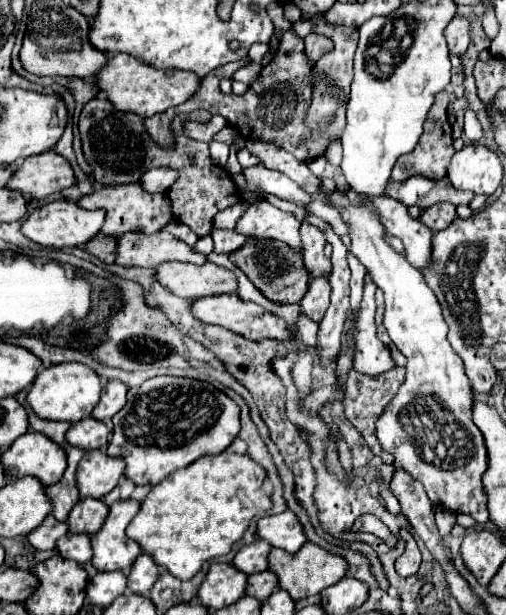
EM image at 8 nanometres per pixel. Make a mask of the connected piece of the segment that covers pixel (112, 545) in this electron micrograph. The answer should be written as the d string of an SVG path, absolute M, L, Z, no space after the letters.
M118 501L110 507L106 523L92 535L92 565L96 571L124 571L128 573L134 559L142 553L136 541L128 539L124 529L138 513L138 501Z

